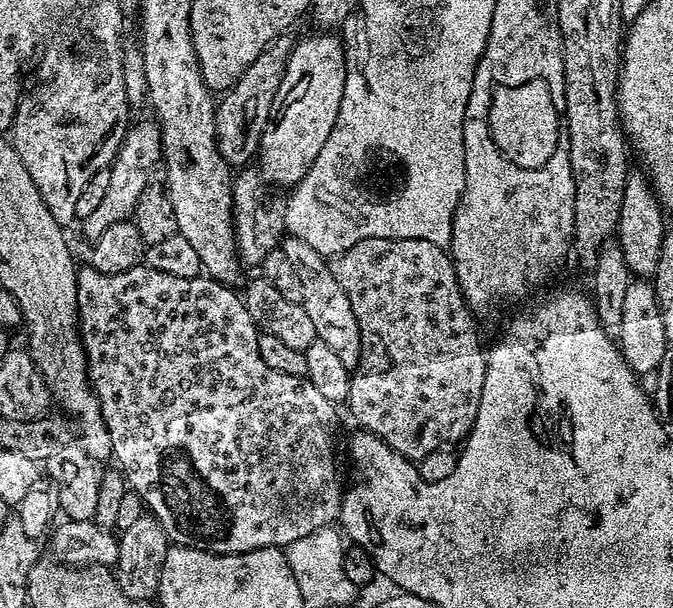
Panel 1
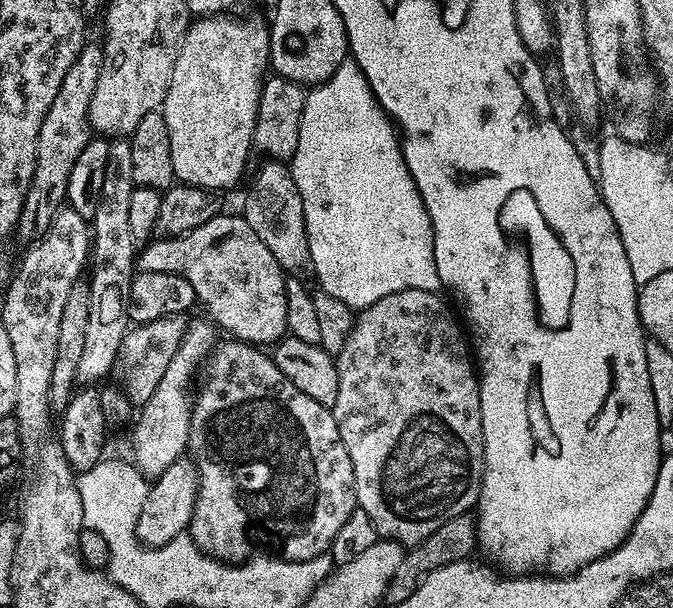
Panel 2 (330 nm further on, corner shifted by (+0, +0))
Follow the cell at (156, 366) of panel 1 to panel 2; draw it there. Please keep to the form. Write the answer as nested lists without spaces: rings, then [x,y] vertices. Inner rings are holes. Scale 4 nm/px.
[[[228,338],[225,341],[225,344],[217,343],[211,349],[212,373],[209,374],[208,381],[201,386],[200,393],[198,391],[195,393],[192,406],[192,425],[188,435],[187,451],[199,476],[196,505],[193,508],[190,525],[192,540],[206,555],[229,562],[246,561],[257,550],[267,550],[281,560],[308,560],[327,553],[334,542],[334,534],[338,534],[338,530],[346,523],[346,518],[350,518],[350,514],[357,507],[354,470],[350,466],[350,454],[346,454],[346,446],[338,434],[338,422],[331,408],[322,406],[322,402],[314,402],[314,398],[302,394],[302,390],[298,390],[298,386],[294,386],[294,382],[290,382],[290,378],[286,378],[282,370],[278,370],[271,355],[259,347],[245,344],[243,340]]]

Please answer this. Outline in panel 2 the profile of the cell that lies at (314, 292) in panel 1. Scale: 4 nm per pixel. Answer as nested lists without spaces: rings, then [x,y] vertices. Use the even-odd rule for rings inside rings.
[[[265,159],[265,164],[256,172],[256,177],[252,180],[252,185],[248,188],[248,197],[244,200],[242,215],[244,221],[266,242],[270,254],[278,258],[278,266],[282,266],[285,274],[304,274],[309,271],[312,259],[310,258],[310,246],[306,238],[306,222],[304,221],[304,211],[302,210],[302,194],[298,194],[298,186],[292,177],[292,169],[287,163],[276,159]]]

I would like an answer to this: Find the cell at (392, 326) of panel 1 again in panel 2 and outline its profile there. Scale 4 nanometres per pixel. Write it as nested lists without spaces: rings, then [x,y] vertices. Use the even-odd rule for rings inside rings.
[[[398,290],[398,294],[386,294],[355,317],[346,342],[335,353],[338,370],[338,398],[332,403],[332,413],[338,422],[338,434],[350,454],[350,466],[354,470],[356,506],[362,509],[376,527],[377,537],[393,540],[405,546],[421,544],[438,526],[450,522],[455,516],[465,515],[479,501],[480,483],[484,477],[484,439],[482,438],[482,406],[480,405],[480,381],[474,367],[470,348],[460,337],[460,328],[446,305],[435,292],[426,290]]]

